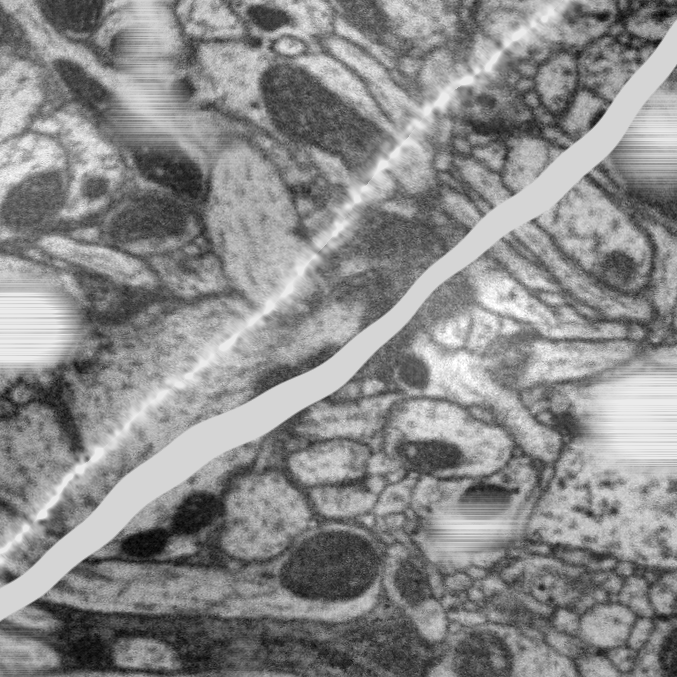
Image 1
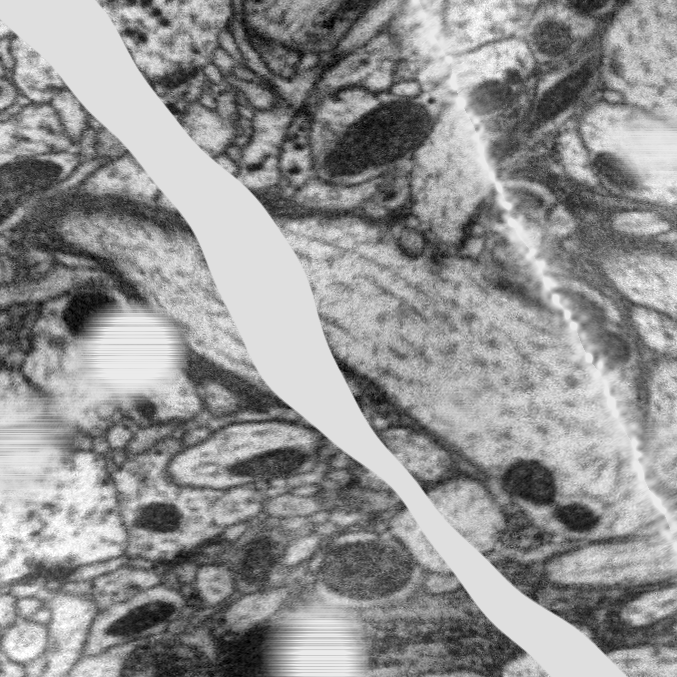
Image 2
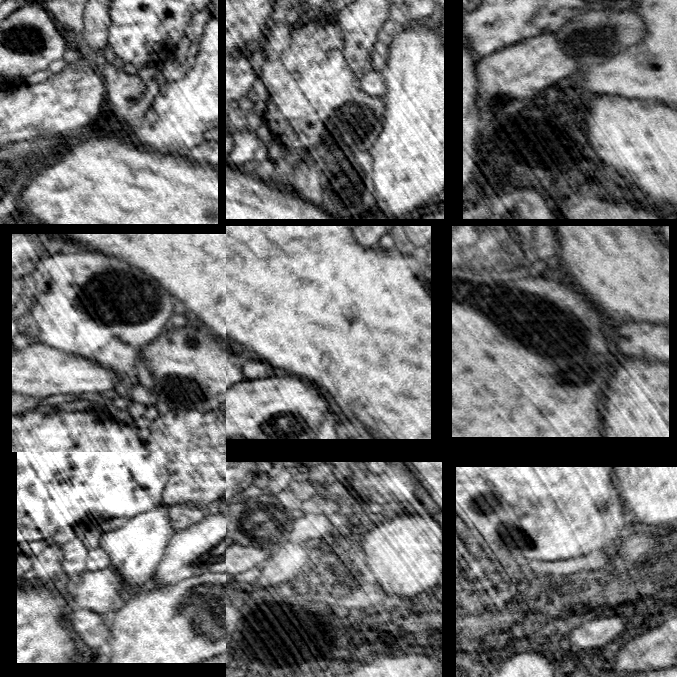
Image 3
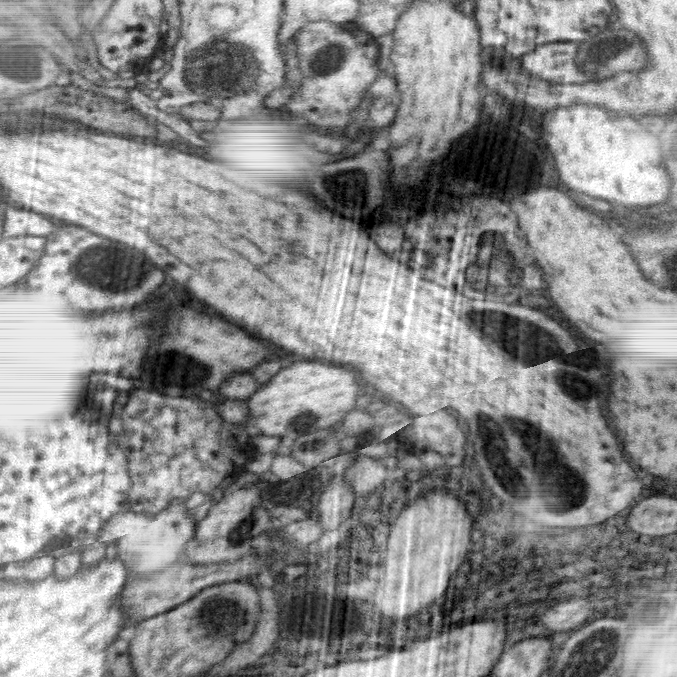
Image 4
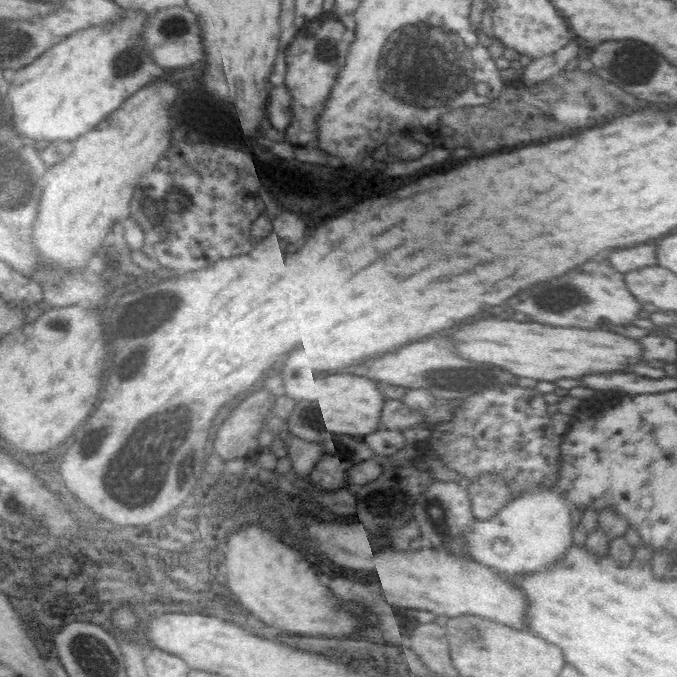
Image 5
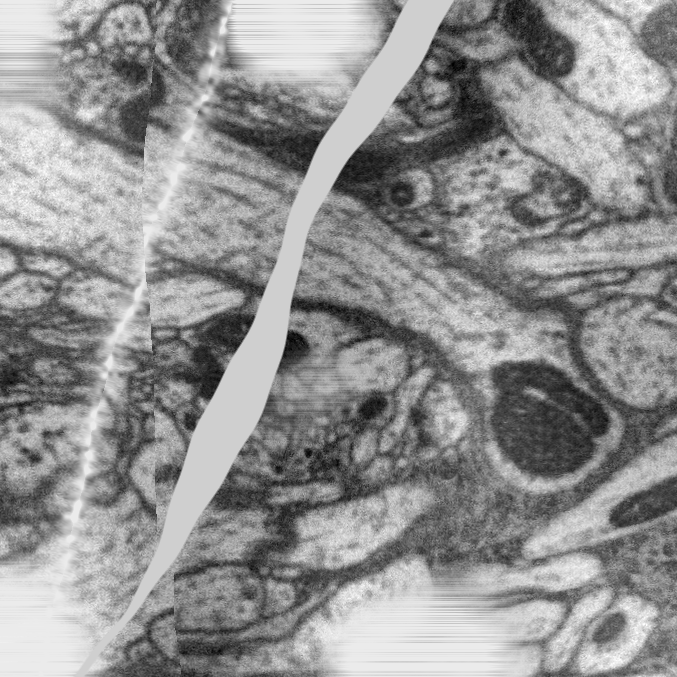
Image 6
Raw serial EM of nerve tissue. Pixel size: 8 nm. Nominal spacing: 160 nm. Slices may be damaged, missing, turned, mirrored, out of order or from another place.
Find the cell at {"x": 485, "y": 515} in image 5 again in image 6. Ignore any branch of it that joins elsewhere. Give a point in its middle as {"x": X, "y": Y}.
{"x": 308, "y": 442}

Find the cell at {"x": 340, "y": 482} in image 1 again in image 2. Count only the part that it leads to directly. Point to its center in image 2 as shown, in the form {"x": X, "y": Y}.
{"x": 405, "y": 454}

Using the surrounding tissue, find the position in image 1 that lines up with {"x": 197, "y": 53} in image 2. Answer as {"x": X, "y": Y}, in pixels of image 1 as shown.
{"x": 483, "y": 16}

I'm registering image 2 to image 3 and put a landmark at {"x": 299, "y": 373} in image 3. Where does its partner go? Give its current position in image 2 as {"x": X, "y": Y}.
{"x": 362, "y": 371}

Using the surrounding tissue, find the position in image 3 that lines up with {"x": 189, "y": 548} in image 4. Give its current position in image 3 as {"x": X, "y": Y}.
{"x": 186, "y": 537}

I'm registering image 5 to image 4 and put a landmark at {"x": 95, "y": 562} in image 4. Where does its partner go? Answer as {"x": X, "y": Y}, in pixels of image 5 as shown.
{"x": 603, "y": 580}

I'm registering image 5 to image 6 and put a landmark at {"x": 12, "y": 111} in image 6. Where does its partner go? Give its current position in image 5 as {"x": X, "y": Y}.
{"x": 646, "y": 112}

